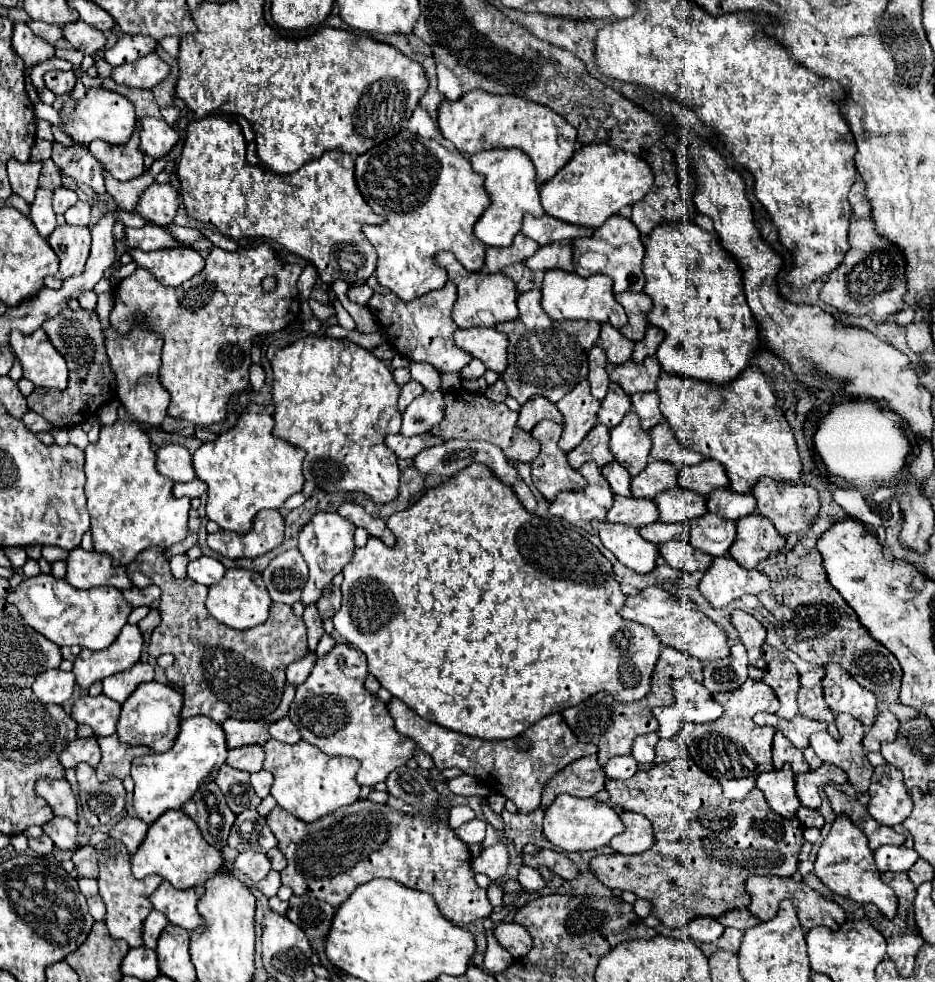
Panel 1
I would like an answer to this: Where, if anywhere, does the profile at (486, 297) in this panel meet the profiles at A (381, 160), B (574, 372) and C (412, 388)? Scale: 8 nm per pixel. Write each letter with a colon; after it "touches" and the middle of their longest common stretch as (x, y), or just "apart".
A: touches (457, 260)
B: touches (518, 313)
C: apart

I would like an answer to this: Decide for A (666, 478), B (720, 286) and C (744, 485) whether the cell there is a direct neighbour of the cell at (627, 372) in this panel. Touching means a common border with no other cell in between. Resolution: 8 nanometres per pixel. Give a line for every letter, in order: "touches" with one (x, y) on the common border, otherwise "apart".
A: apart
B: touches (659, 362)
C: touches (657, 379)

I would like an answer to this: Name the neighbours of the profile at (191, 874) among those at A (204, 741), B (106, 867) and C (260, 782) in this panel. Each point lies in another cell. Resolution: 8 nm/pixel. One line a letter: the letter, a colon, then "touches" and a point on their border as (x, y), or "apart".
A: touches (164, 812)
B: touches (144, 876)
C: apart

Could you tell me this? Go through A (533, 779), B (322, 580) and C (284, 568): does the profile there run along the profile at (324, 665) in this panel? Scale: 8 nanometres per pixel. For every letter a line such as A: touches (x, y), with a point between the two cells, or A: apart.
A: touches (398, 730)
B: apart
C: apart

